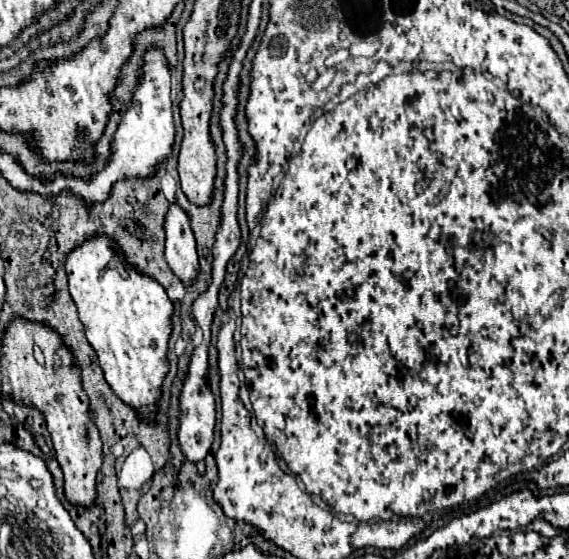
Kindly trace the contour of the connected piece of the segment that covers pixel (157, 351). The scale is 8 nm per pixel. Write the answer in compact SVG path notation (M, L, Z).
M94 236L88 244L74 248L68 254L66 272L70 296L76 302L86 338L98 354L106 382L124 404L138 412L142 422L156 424L162 382L170 370L166 354L172 332L172 300L154 278L134 272L122 258L116 258L116 244L106 236Z

